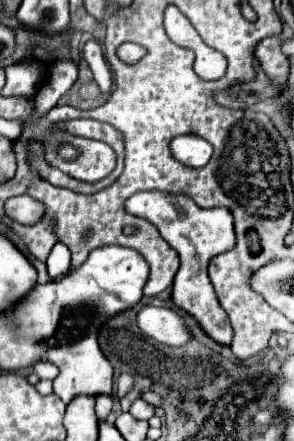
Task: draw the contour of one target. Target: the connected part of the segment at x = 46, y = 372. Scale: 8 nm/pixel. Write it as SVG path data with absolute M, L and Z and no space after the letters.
M36 363L34 365L34 373L40 379L54 379L58 375L58 367L52 365L52 363Z

